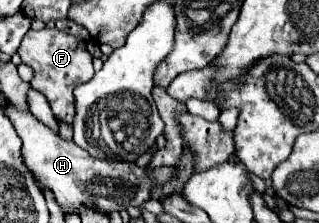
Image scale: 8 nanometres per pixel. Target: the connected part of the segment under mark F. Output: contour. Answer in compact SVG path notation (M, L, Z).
M30 29L20 47L18 47L20 59L34 69L34 77L30 81L32 89L46 95L50 109L58 121L64 121L68 125L74 123L76 115L76 103L74 103L74 89L86 81L92 79L94 67L92 67L92 55L86 49L86 43L78 37L72 37L68 33L56 31L56 29L42 29L34 31Z

